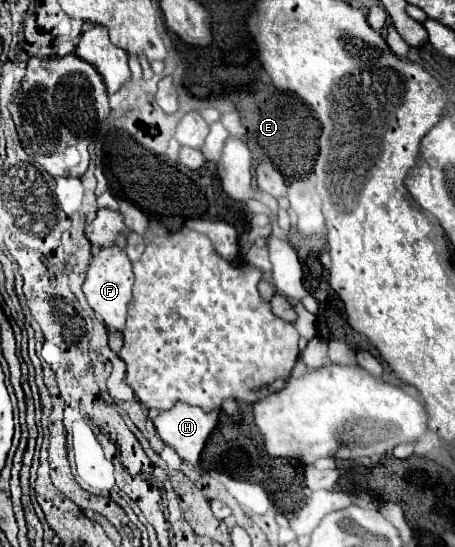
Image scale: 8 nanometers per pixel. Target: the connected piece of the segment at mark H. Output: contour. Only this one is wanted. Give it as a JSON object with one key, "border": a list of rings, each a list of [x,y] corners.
{"border":[[[176,403],[176,407],[168,411],[150,409],[148,417],[166,445],[172,445],[184,461],[198,465],[200,451],[210,431],[216,427],[218,413],[220,409],[204,411],[202,407]]]}

